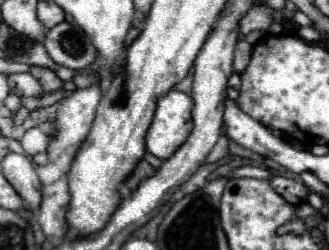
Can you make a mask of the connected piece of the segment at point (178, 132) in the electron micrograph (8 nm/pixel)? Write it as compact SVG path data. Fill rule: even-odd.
M178 90L160 98L146 134L146 150L160 160L170 158L192 132L192 106L192 98Z

